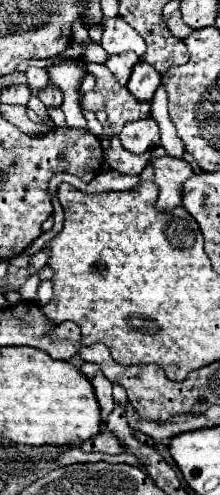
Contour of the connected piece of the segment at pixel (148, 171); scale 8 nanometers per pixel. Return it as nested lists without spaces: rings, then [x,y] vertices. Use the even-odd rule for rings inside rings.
[[[155,157],[147,163],[143,173],[139,175],[143,181],[151,179],[159,185],[159,209],[173,209],[181,205],[181,183],[193,175],[189,163],[175,157]]]

